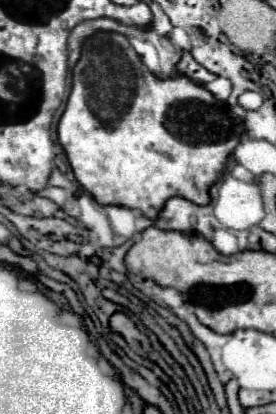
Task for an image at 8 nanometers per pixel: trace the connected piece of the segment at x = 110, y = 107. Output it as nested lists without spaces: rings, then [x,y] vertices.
[[[98,31],[84,39],[80,59],[72,69],[72,91],[58,121],[58,143],[62,145],[76,181],[100,205],[124,205],[140,209],[144,217],[156,219],[168,197],[184,197],[196,205],[210,201],[208,187],[226,171],[234,147],[244,137],[244,121],[218,101],[208,89],[192,83],[186,75],[158,77],[146,69],[128,37]]]

